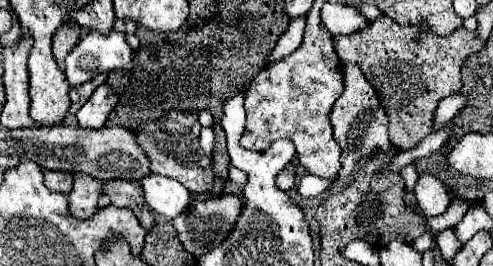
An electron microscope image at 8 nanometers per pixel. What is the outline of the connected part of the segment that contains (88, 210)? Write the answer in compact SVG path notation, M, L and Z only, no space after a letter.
M73 174L73 190L67 194L69 212L75 218L91 218L97 212L97 198L101 190L101 180L87 174Z

